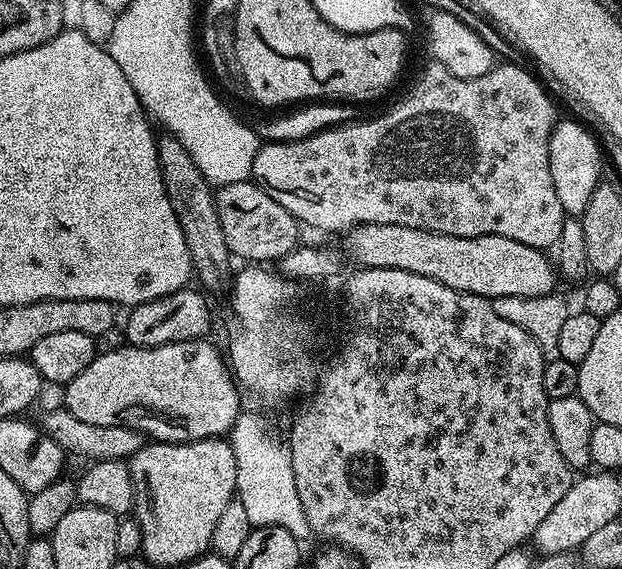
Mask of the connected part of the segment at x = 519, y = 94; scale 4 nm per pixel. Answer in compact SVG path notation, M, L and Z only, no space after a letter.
M436 61L429 63L430 67L422 74L422 79L414 86L414 91L403 100L399 106L391 108L387 114L374 118L371 122L353 120L345 125L339 125L333 129L320 131L304 139L296 139L294 142L269 142L259 145L256 158L252 160L251 179L280 208L288 208L292 217L298 219L303 227L315 226L318 230L327 230L334 234L337 230L349 232L356 226L364 224L398 224L404 228L418 228L431 230L437 234L448 236L508 236L512 240L520 240L520 244L528 244L537 250L549 251L557 247L560 240L560 228L564 221L564 215L560 208L560 200L556 197L556 187L552 184L552 172L548 164L548 140L554 130L556 115L546 90L525 70L522 66L502 66L496 64L484 76L475 78L461 78L452 76L448 68L444 68Z

